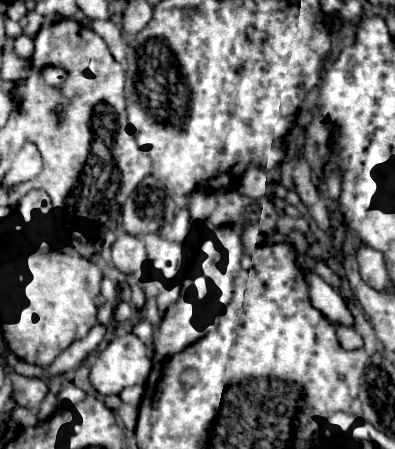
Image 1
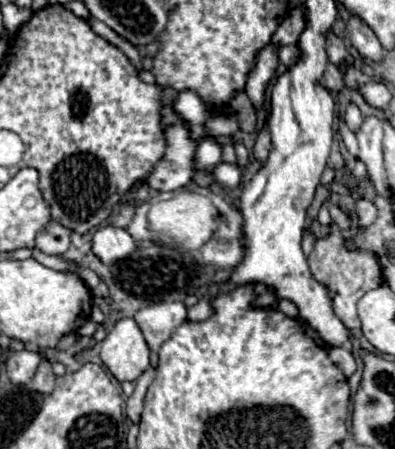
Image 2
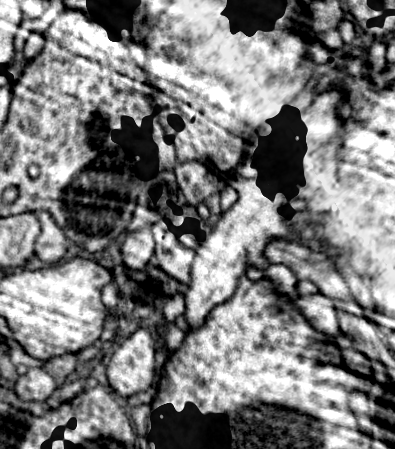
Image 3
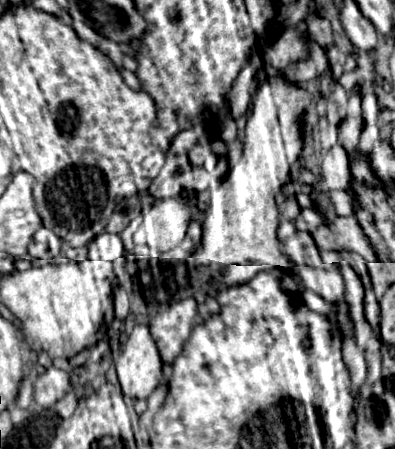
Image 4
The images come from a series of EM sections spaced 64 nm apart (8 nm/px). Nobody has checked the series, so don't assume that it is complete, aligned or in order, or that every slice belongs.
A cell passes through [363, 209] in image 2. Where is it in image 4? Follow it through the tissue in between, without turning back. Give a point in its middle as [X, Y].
[343, 202]

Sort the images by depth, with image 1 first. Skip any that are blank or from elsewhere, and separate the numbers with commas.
1, 3, 4, 2

